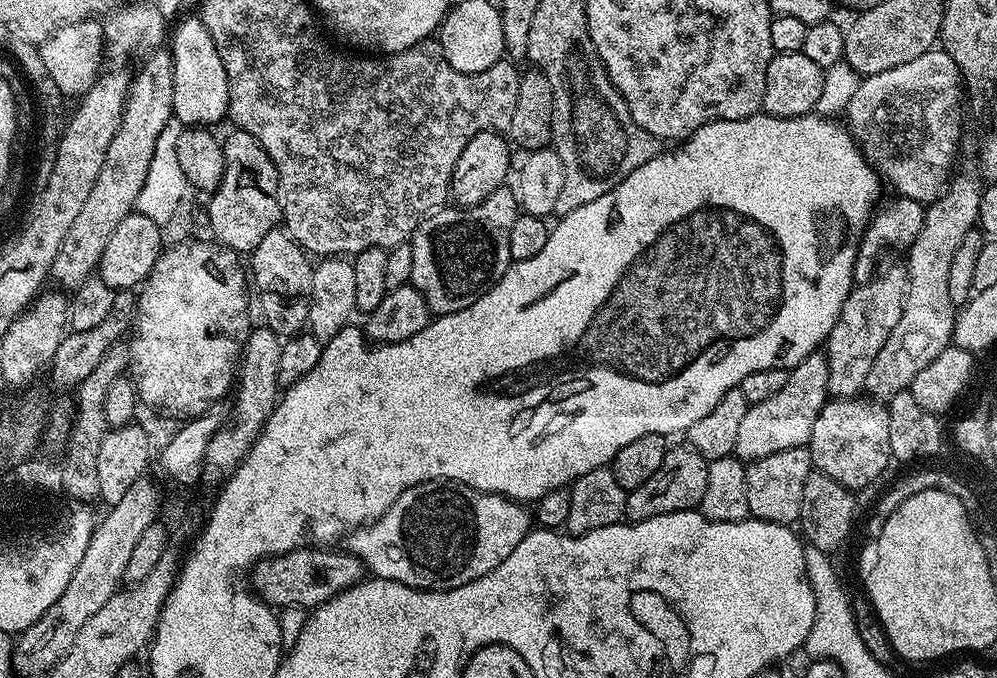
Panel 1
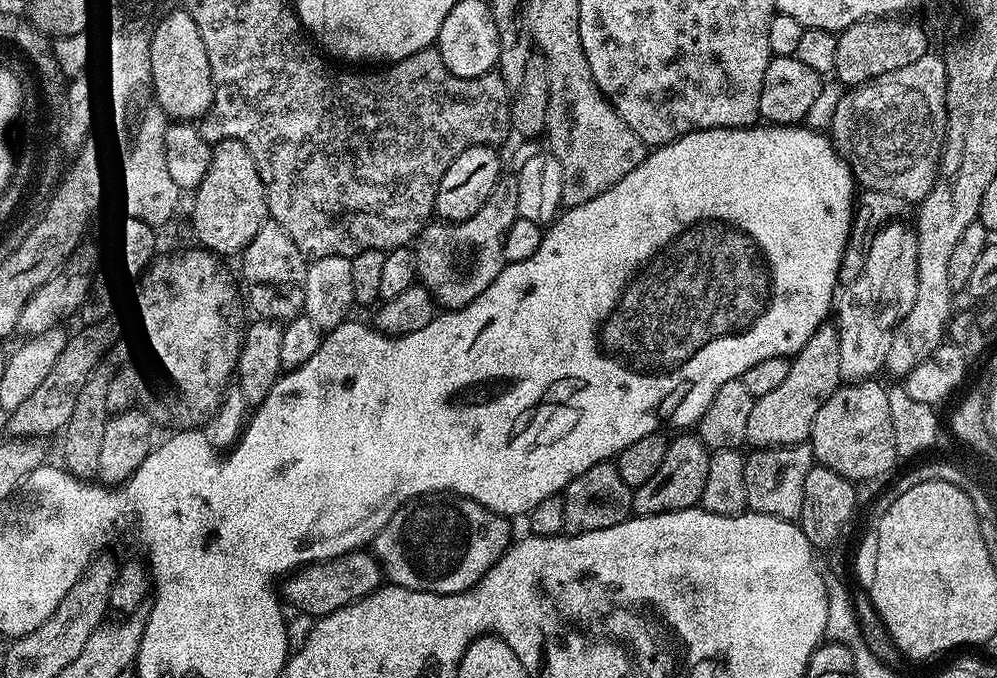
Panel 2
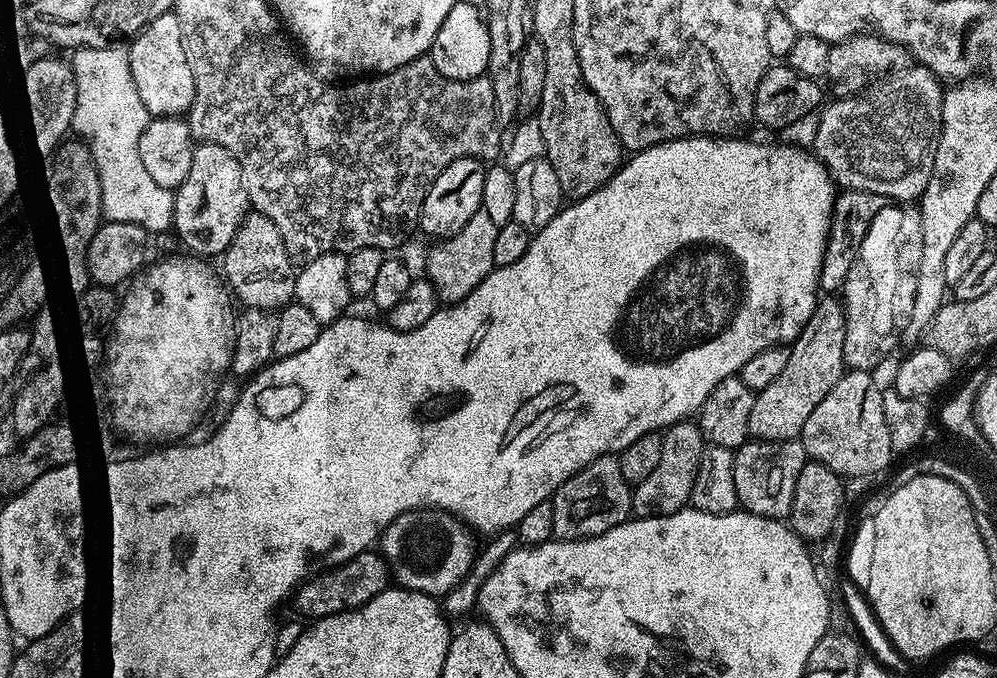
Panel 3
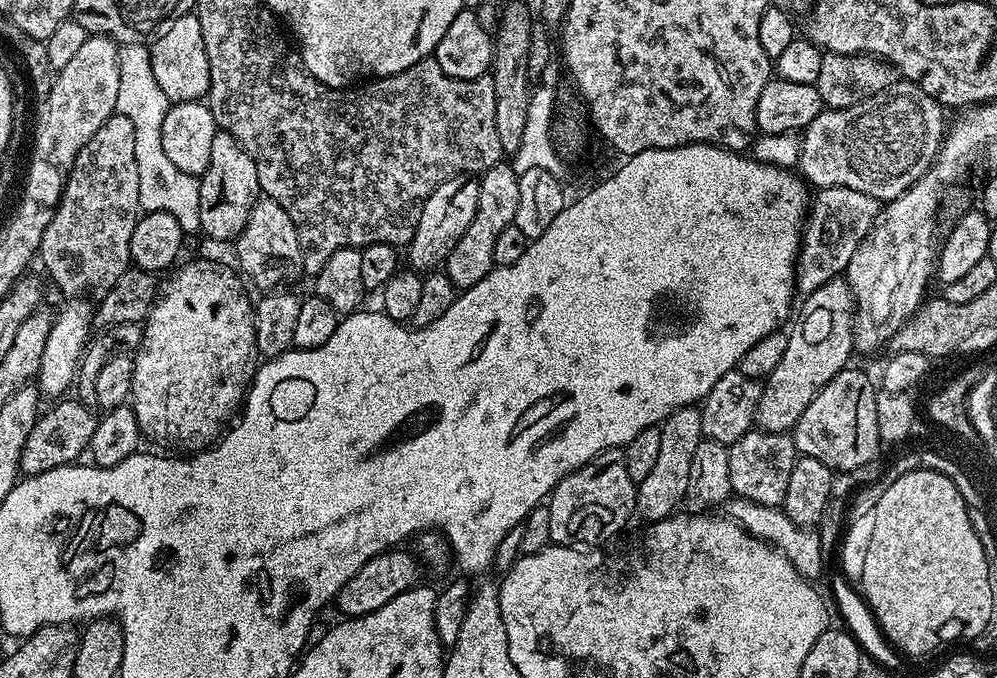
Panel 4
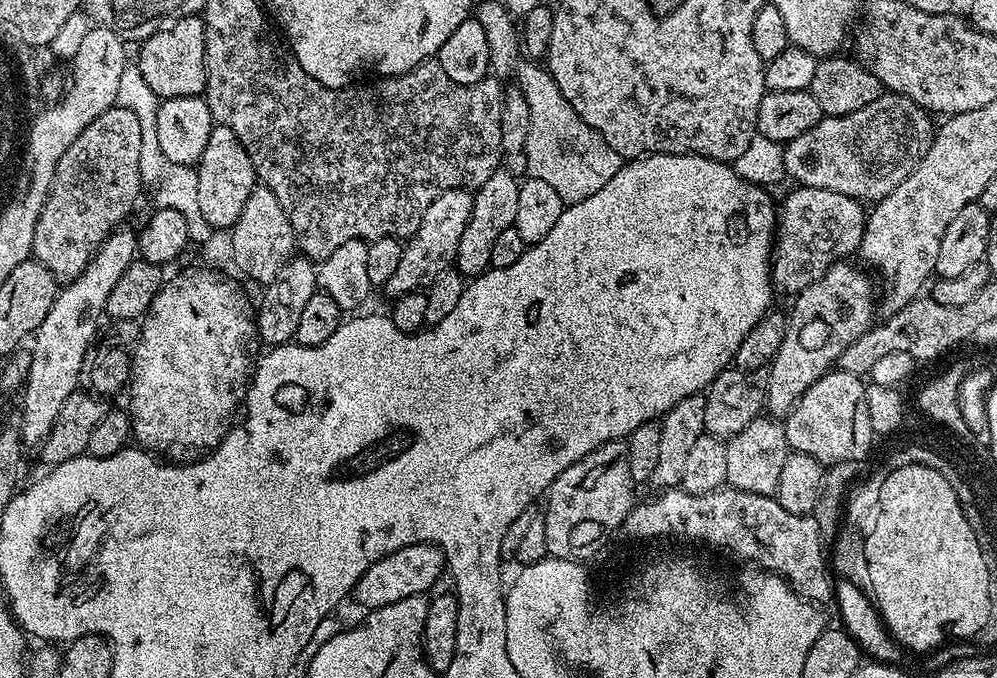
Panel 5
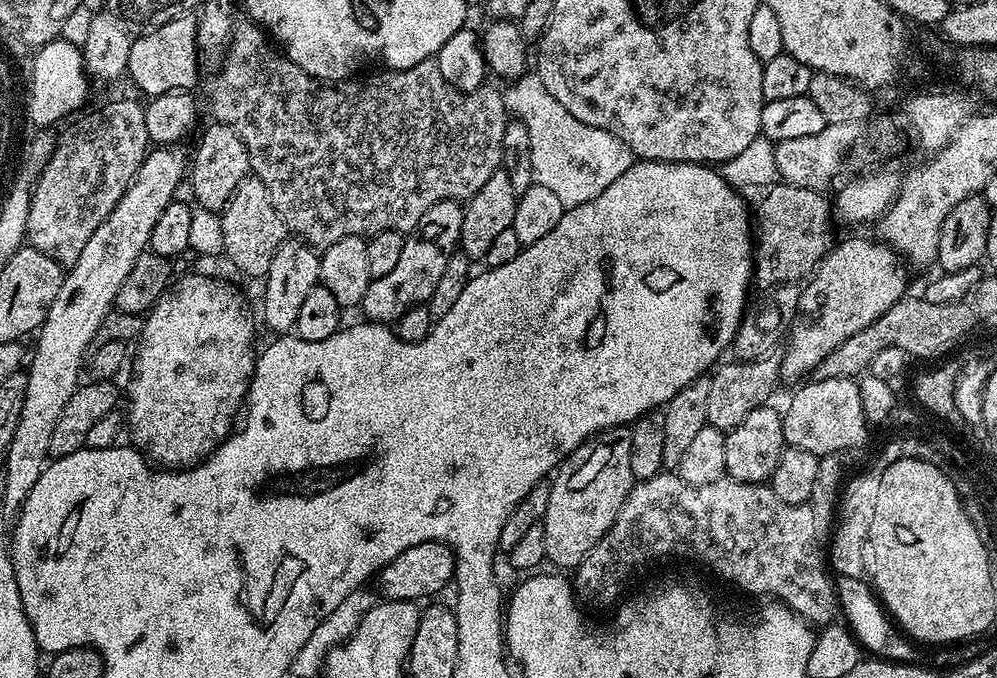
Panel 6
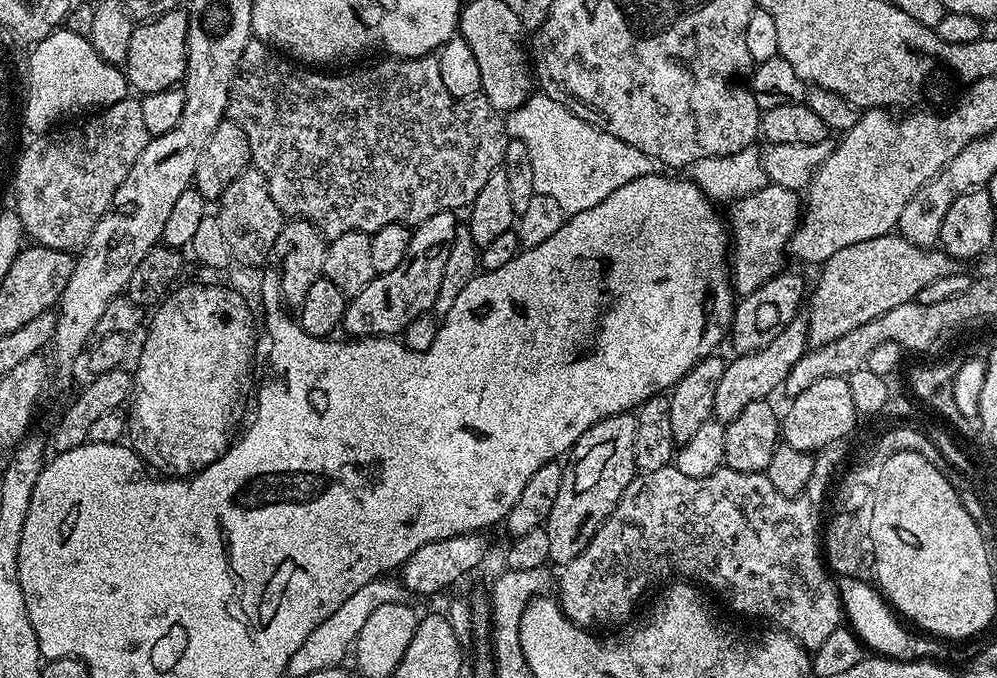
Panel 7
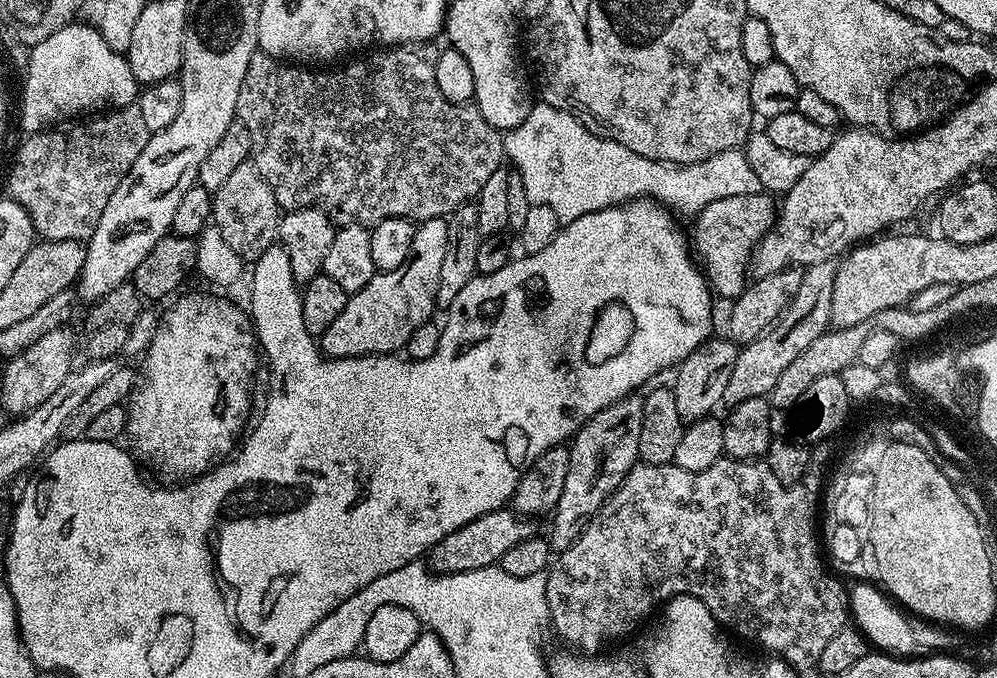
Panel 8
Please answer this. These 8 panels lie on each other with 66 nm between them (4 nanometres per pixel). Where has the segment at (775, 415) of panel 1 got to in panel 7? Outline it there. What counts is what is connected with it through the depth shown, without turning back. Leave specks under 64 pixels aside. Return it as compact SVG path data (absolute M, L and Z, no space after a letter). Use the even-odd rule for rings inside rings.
M889 234L870 238L866 242L854 242L854 246L846 246L838 250L819 269L820 277L816 280L816 289L811 289L810 299L806 304L806 319L808 321L808 342L811 347L820 348L826 342L834 342L834 338L842 338L842 334L850 334L850 330L858 330L870 318L878 318L886 314L886 310L894 310L894 306L902 306L906 302L919 297L922 286L930 286L940 276L949 276L957 271L957 261L953 260L943 250L935 247L919 248L899 234Z

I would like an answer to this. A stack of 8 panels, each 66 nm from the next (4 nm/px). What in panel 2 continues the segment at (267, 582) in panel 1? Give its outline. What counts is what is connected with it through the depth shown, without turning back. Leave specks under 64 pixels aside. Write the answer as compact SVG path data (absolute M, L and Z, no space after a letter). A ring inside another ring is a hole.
M357 550L347 552L337 560L326 560L323 564L306 564L291 573L283 584L283 599L288 599L297 608L297 613L319 618L329 616L334 610L342 610L347 604L358 602L381 587L382 565L371 551Z

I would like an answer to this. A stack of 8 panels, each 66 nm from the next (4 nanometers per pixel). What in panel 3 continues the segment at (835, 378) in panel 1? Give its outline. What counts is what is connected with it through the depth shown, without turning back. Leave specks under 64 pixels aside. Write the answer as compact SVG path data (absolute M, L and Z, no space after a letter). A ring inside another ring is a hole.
M888 202L885 208L878 210L878 214L874 214L872 221L866 225L860 238L860 249L853 256L850 270L844 275L842 281L842 292L844 288L842 303L846 318L846 342L842 342L842 354L844 355L844 363L849 369L858 372L872 372L895 350L896 343L901 343L904 327L910 322L910 314L914 310L914 290L918 290L918 262L922 262L922 218L919 211L912 206L901 206L896 202Z

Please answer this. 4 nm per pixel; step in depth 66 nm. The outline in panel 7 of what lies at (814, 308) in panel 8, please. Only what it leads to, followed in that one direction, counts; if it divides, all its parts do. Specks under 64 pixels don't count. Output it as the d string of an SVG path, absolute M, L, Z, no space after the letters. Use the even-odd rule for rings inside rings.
M797 318L786 325L782 334L778 334L778 338L770 342L770 346L762 346L762 350L757 352L729 359L724 365L722 382L718 382L718 391L714 393L713 417L727 422L738 418L738 414L742 414L742 410L746 410L750 402L769 399L773 395L771 392L775 388L779 389L790 370L794 370L794 362L798 362L798 358L802 358L809 347L808 321Z

